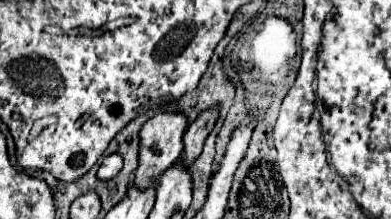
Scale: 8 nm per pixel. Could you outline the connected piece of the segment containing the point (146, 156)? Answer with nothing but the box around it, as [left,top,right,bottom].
[135,112,187,188]

